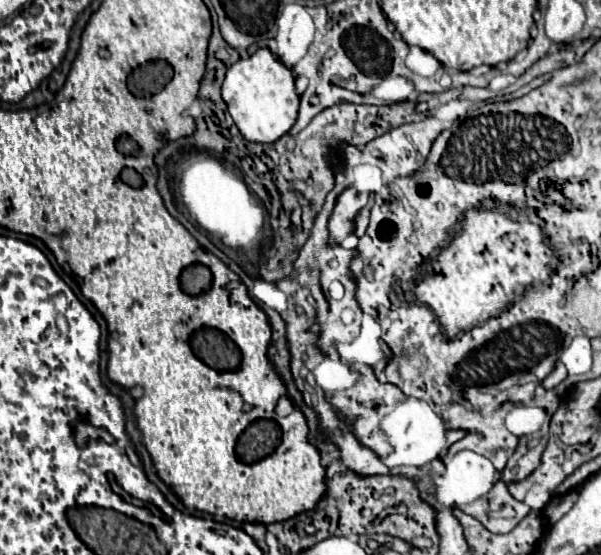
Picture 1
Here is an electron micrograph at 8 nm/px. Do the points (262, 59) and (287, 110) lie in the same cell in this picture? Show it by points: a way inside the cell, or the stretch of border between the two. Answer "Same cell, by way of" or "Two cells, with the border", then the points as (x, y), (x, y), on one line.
Same cell, by way of (268, 86), (279, 95)

